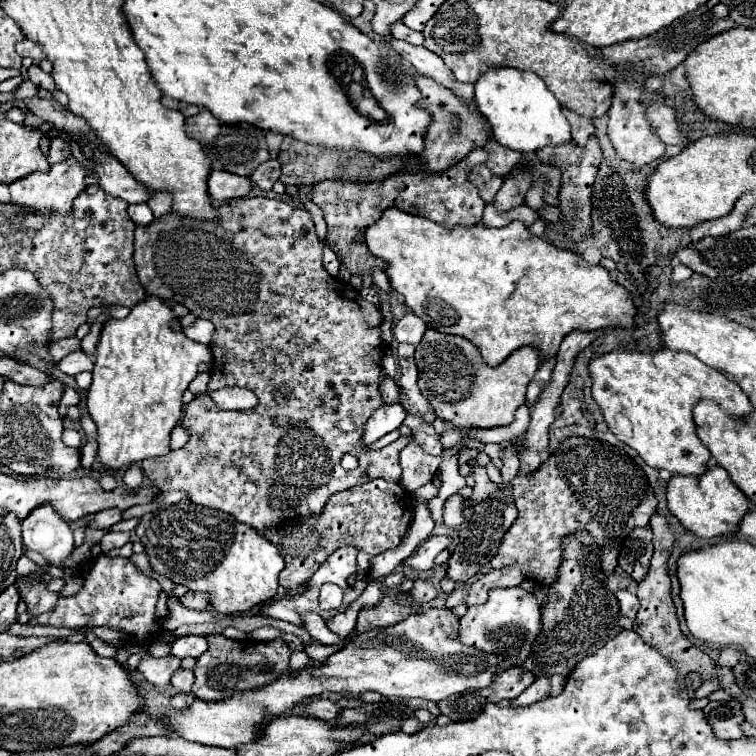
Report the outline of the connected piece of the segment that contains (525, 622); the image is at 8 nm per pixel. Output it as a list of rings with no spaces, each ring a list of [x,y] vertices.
[[[521,587],[491,589],[487,603],[469,607],[469,611],[461,617],[459,639],[463,641],[463,645],[481,649],[485,653],[495,653],[517,667],[519,661],[525,661],[529,657],[531,645],[535,643],[539,629],[541,629],[541,603],[533,593]]]

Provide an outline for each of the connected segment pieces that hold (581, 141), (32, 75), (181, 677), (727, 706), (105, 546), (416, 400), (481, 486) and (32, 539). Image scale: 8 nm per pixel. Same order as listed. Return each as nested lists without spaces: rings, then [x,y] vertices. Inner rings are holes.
[[[563,109],[563,113],[565,113],[565,117],[567,117],[569,125],[571,125],[573,141],[575,141],[579,147],[583,147],[583,145],[587,143],[587,139],[595,133],[593,121],[587,119],[587,117],[579,117],[579,115],[575,115],[575,113],[569,111],[569,109]]]
[[[31,65],[31,67],[29,67],[27,77],[29,77],[37,87],[41,87],[41,89],[47,89],[47,91],[55,91],[55,89],[57,89],[53,77],[47,75],[47,73],[43,73],[37,65]]]
[[[177,669],[171,677],[171,685],[177,689],[177,691],[185,691],[189,693],[191,687],[193,687],[193,673],[189,669]]]
[[[735,699],[711,701],[703,709],[703,713],[719,739],[741,739],[743,737],[741,723],[745,721],[745,717],[741,713],[741,705]]]
[[[107,531],[99,545],[101,545],[103,551],[111,551],[111,549],[115,549],[115,547],[123,547],[123,545],[129,543],[129,541],[131,541],[131,533],[129,533],[129,531],[119,531],[119,533]]]
[[[401,343],[397,347],[397,365],[399,365],[399,403],[403,405],[403,409],[409,415],[421,417],[425,423],[433,423],[435,421],[435,413],[429,405],[429,401],[421,395],[419,387],[417,387],[417,367],[415,367],[415,359],[413,359],[415,347]]]
[[[473,461],[471,465],[475,467],[475,473],[473,473],[475,489],[473,489],[473,495],[471,495],[471,499],[469,499],[471,507],[469,507],[469,509],[465,509],[465,519],[469,519],[469,517],[473,515],[473,505],[477,505],[479,501],[487,499],[487,497],[497,489],[497,487],[495,487],[495,483],[487,477],[487,473],[485,473],[485,469],[483,469],[483,467],[479,467],[475,461]]]
[[[41,505],[21,525],[25,549],[39,551],[51,567],[63,567],[73,551],[73,533],[55,509]]]

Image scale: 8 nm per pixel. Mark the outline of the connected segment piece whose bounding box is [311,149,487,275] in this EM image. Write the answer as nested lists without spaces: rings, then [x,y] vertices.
[[[483,149],[471,151],[463,161],[451,165],[443,173],[419,173],[419,175],[393,175],[385,181],[375,181],[371,185],[347,183],[347,181],[321,181],[311,187],[311,201],[323,211],[329,227],[327,245],[341,257],[343,265],[355,275],[371,273],[375,267],[387,269],[387,261],[369,253],[369,249],[357,241],[363,229],[375,223],[385,209],[397,207],[405,213],[427,217],[447,229],[455,225],[473,225],[481,221],[485,201],[479,197],[477,187],[467,181],[467,171],[479,163],[485,163],[487,153]]]

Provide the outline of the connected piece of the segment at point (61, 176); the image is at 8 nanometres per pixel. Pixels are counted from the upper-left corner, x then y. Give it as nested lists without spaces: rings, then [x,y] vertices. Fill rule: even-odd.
[[[69,157],[67,161],[51,165],[49,173],[31,173],[29,177],[11,183],[9,185],[11,203],[25,207],[27,211],[33,213],[69,213],[73,199],[85,189],[85,177],[87,169],[79,167],[75,157]]]

